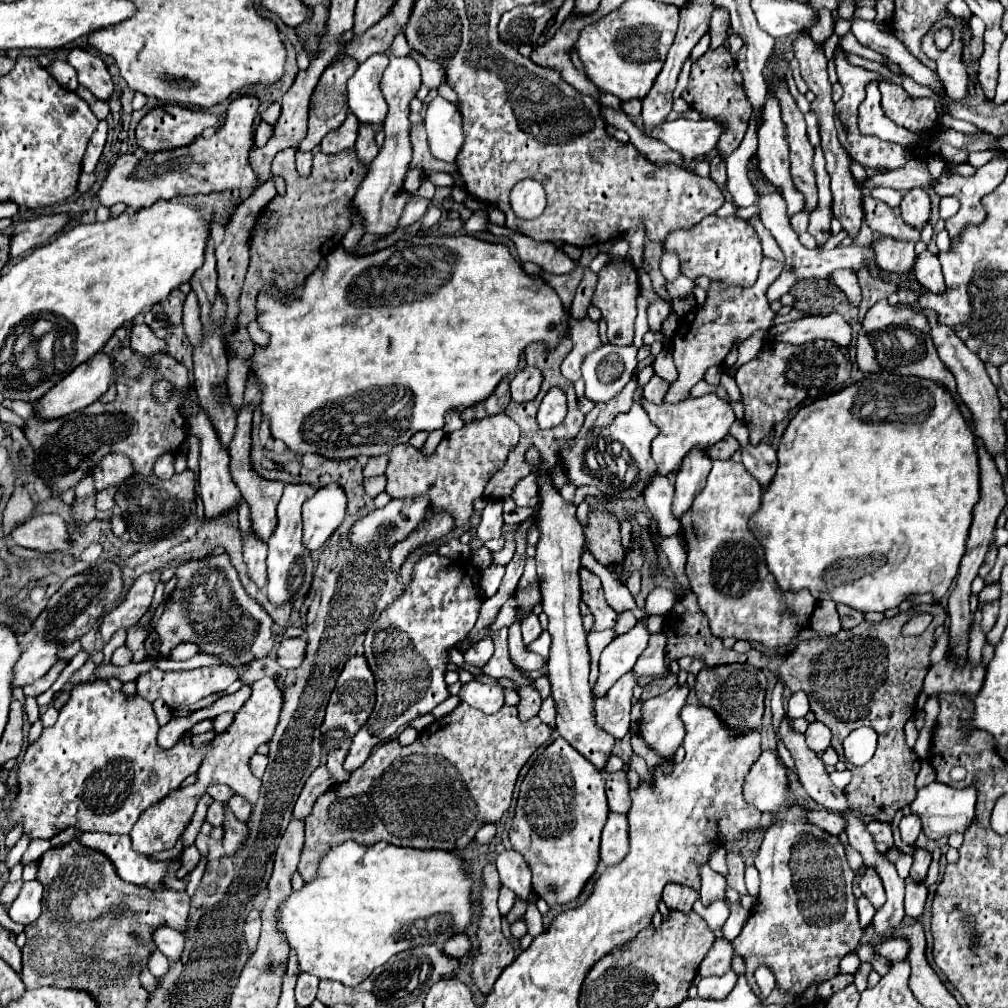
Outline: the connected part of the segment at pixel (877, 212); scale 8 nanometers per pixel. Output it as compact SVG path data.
M864 195L862 209L864 209L864 221L868 223L868 227L874 233L892 235L900 241L918 241L920 239L920 231L902 223L900 209L890 207L884 201L878 201L870 195Z

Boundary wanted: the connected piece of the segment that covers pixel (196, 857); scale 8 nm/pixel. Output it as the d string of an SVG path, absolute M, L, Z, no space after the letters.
M192 845L192 847L188 847L184 853L182 853L182 867L178 869L178 873L176 873L176 877L188 877L190 873L192 873L192 869L196 867L196 863L200 861L200 853L198 853L198 849L196 849L196 845Z

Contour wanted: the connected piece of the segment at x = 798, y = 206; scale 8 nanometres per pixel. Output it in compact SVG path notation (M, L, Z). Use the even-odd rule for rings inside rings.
M768 91L768 103L764 105L764 121L758 129L758 159L762 173L780 187L780 195L788 203L788 213L796 215L806 211L806 197L794 187L790 177L790 161L788 161L788 143L784 137L784 123L780 119L780 105L772 99Z

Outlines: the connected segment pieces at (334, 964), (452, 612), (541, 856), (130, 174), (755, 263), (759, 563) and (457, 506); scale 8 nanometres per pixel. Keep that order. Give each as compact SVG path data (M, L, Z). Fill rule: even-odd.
M346 841L342 845L332 847L322 861L318 863L316 869L316 877L312 881L308 881L300 891L292 891L278 907L278 921L280 921L280 931L286 937L286 943L290 949L296 951L298 957L298 967L300 973L312 973L318 979L332 979L332 981L340 981L348 987L356 987L360 985L376 967L384 965L392 955L418 947L418 945L440 945L444 943L444 939L450 939L456 933L462 933L468 923L470 923L470 913L472 913L472 897L470 897L470 877L464 873L460 859L450 853L450 851L420 851L420 849L406 849L406 847L396 847L396 845L388 845L384 841L374 843L374 845L358 845L356 841Z
M426 553L416 563L406 589L382 611L380 619L368 629L364 655L376 679L376 705L370 719L354 735L350 753L344 761L346 771L360 767L370 751L396 735L412 719L430 713L438 703L450 697L444 681L450 663L448 649L466 639L478 619L478 611L486 599L478 585L478 569L452 569L454 559L438 553Z
M558 737L536 757L520 785L508 835L512 849L522 853L532 869L532 891L550 907L578 899L588 879L596 873L600 861L600 833L608 813L600 771L572 749L566 739ZM548 883L554 883L558 891L548 891Z
M240 95L228 105L228 119L224 127L216 129L212 137L200 137L188 147L180 147L176 151L160 151L160 153L144 153L142 157L136 153L120 155L114 167L108 171L100 191L98 201L104 207L112 207L116 203L124 203L132 209L150 207L160 199L174 199L178 195L198 195L226 189L254 189L256 173L248 167L248 151L254 147L252 143L252 123L258 113L258 97Z
M710 215L690 231L684 229L674 231L664 241L664 249L678 253L682 273L690 279L708 275L710 279L720 279L728 285L742 285L742 287L750 287L756 283L760 263L764 257L758 235L752 229L752 225L744 219L736 219L734 215L728 217L728 221L720 221L716 215Z
M714 461L706 487L702 489L700 495L696 495L692 509L682 519L682 537L688 547L686 575L694 595L698 597L702 611L708 615L714 635L720 635L722 639L734 637L734 639L756 641L768 649L774 649L780 645L788 645L796 635L800 635L804 621L808 621L808 617L814 611L816 601L804 589L798 593L794 591L784 593L776 587L774 575L768 571L764 563L764 549L748 531L748 519L754 511L758 511L760 497L762 497L760 483L746 471L742 463Z
M498 413L488 415L486 419L474 419L462 429L448 433L430 457L422 455L422 451L412 445L396 445L390 451L390 463L386 469L386 491L394 499L428 493L432 499L428 515L446 509L456 519L456 527L460 527L470 519L474 499L484 493L488 479L502 467L512 445L518 443L518 435L520 429L516 423L504 413Z

